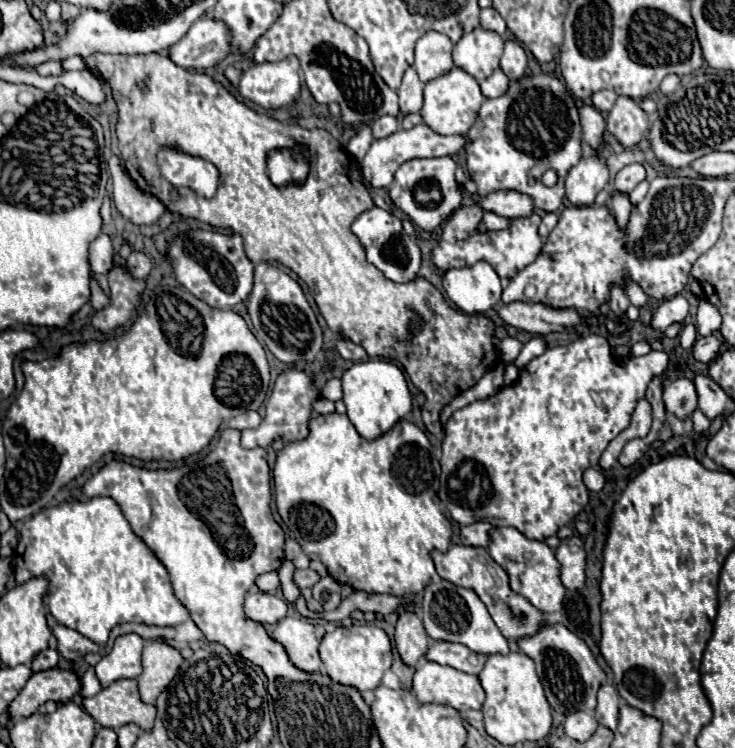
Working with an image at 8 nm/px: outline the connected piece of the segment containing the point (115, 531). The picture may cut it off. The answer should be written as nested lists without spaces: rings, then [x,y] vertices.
[[[92,498],[90,502],[64,502],[54,508],[40,510],[28,518],[20,530],[18,546],[12,556],[16,584],[24,584],[34,576],[46,576],[50,580],[46,592],[46,606],[52,616],[90,638],[96,644],[106,644],[110,630],[122,622],[140,622],[150,626],[178,626],[190,618],[188,608],[172,592],[172,584],[162,562],[150,552],[150,548],[132,532],[120,506],[112,498]]]

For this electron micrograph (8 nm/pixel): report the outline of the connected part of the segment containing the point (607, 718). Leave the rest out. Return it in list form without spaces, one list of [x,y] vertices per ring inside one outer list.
[[[602,684],[598,690],[598,704],[596,704],[596,720],[610,728],[612,732],[616,732],[616,724],[618,724],[618,692],[614,686],[610,684]]]

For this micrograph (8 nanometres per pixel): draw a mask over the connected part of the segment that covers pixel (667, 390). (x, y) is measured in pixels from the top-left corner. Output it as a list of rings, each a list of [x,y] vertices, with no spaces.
[[[676,378],[672,382],[668,382],[662,390],[664,394],[664,404],[666,404],[666,410],[676,414],[678,418],[688,418],[698,402],[696,402],[696,388],[692,384],[692,380],[688,378]]]

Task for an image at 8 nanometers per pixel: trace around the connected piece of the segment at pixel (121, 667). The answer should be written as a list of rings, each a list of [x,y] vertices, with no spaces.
[[[122,634],[116,638],[112,650],[96,664],[96,676],[106,688],[122,678],[138,678],[142,672],[140,652],[144,648],[144,638],[138,634]]]

